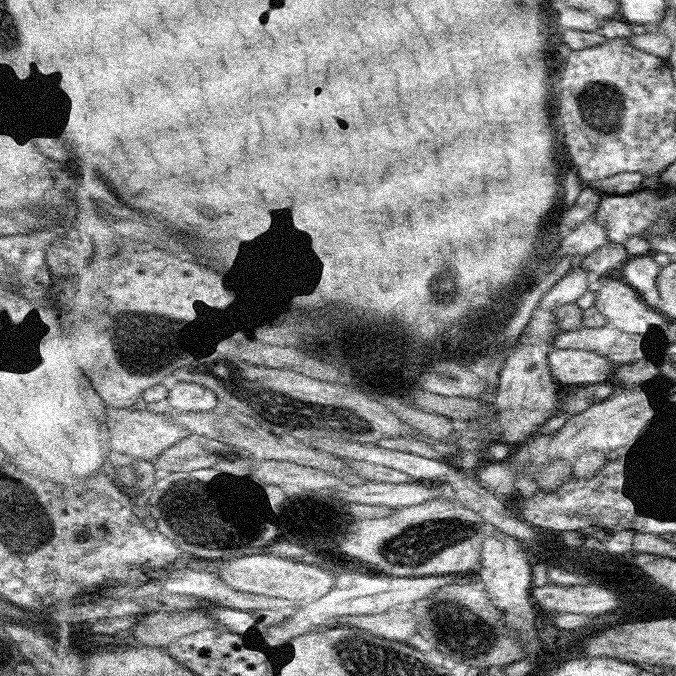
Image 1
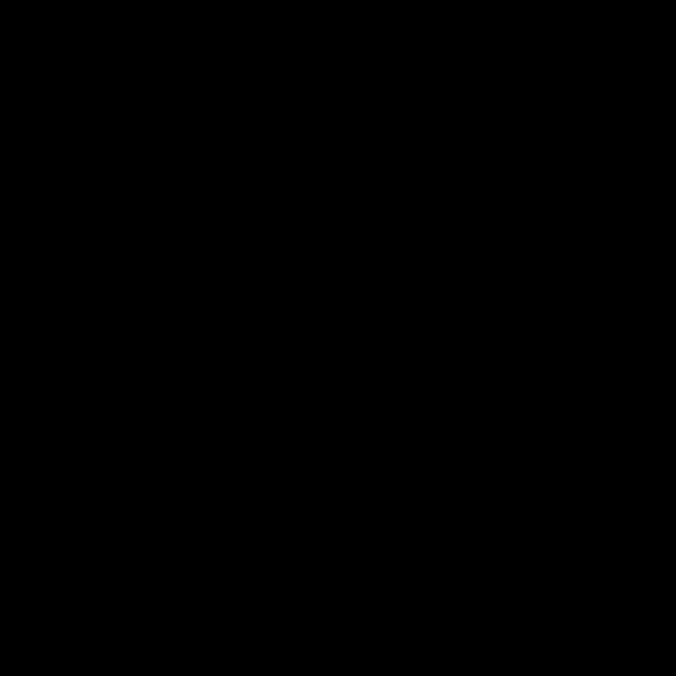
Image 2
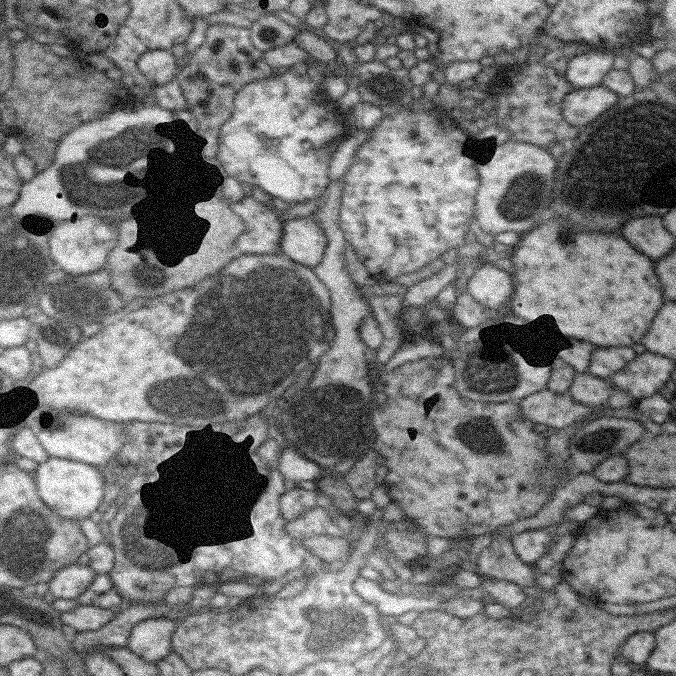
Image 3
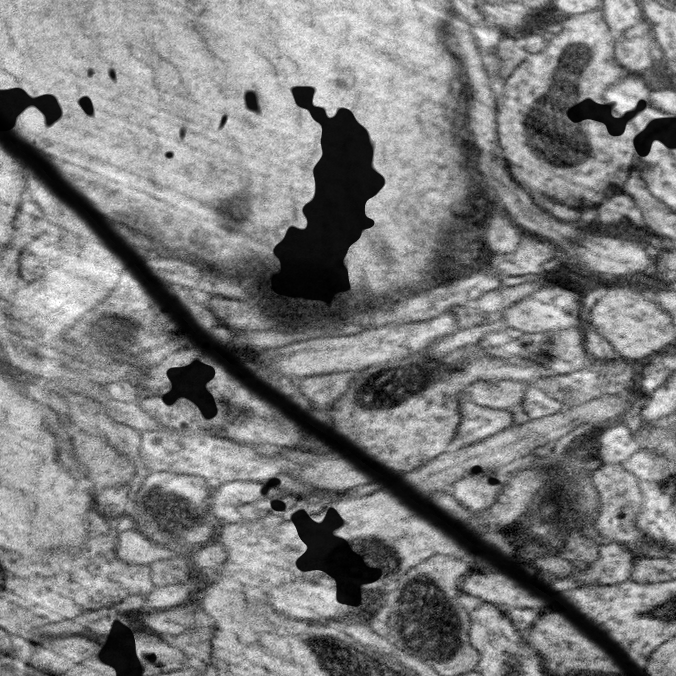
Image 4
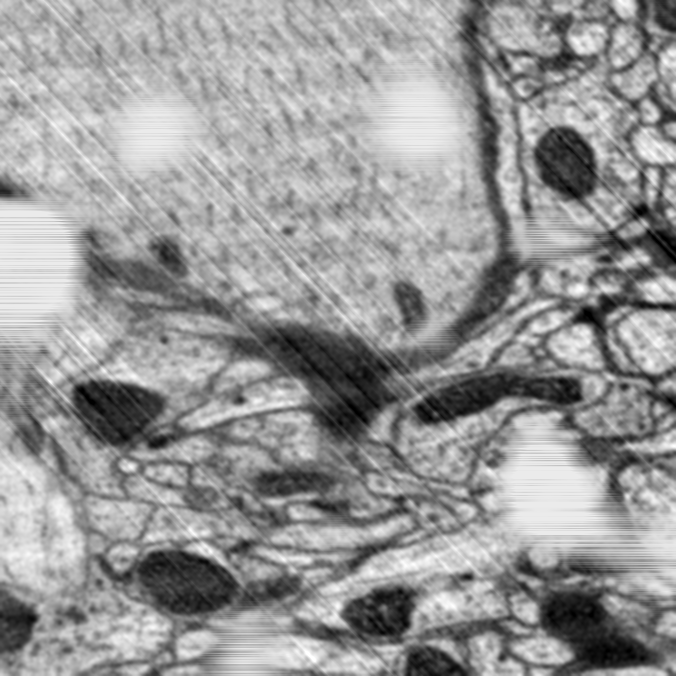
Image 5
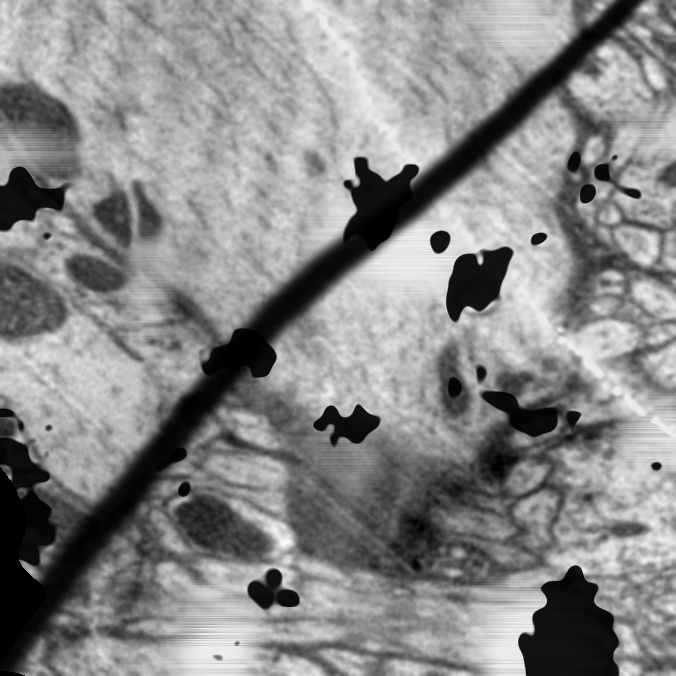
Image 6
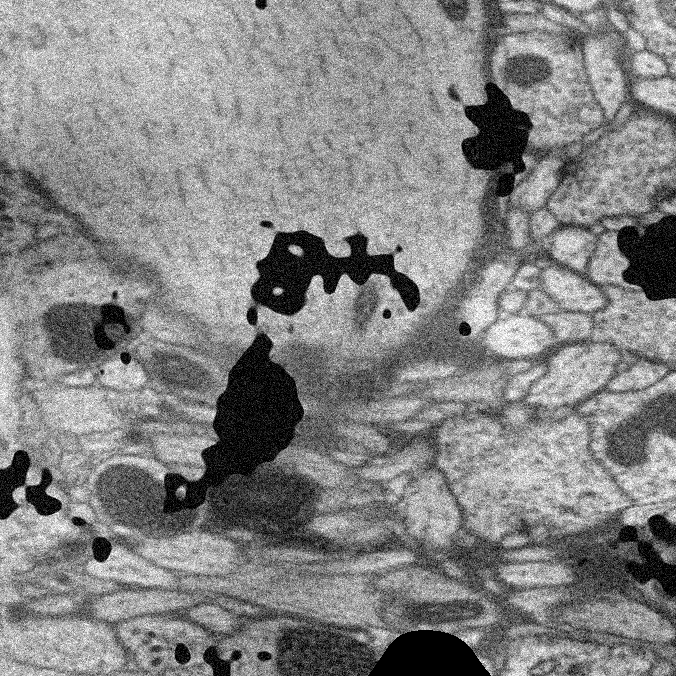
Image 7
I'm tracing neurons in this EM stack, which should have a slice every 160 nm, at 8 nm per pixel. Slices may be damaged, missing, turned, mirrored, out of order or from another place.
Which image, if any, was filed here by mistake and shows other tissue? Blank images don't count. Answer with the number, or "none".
3

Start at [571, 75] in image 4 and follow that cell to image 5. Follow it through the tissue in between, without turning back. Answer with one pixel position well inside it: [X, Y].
[599, 192]

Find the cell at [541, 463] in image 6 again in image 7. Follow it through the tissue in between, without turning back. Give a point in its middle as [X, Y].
[421, 455]

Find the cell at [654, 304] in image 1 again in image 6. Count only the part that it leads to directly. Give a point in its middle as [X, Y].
[643, 246]

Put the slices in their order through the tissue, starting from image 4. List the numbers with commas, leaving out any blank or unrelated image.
4, 5, 1, 7, 6

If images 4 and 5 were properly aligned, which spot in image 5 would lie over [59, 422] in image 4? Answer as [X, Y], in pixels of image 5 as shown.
[66, 494]

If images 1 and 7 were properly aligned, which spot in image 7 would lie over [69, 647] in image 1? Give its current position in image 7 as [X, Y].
[10, 634]

